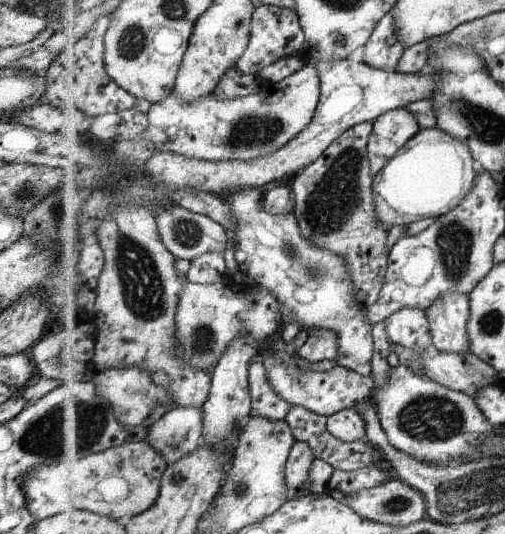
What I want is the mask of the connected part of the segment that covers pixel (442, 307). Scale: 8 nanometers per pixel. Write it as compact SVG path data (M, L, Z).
M449 294L426 311L433 345L442 352L471 352L468 323L472 317L470 296Z

